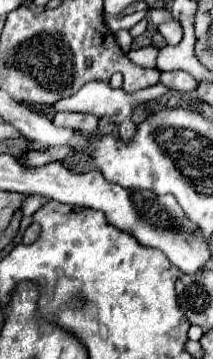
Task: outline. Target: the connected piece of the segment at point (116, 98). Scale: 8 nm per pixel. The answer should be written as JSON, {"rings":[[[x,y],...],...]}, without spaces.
{"rings":[[[98,80],[98,82],[88,82],[88,84],[84,84],[84,86],[82,86],[76,94],[72,94],[70,98],[64,98],[64,100],[56,102],[56,104],[54,104],[54,110],[56,110],[56,112],[64,112],[64,110],[68,110],[68,112],[90,112],[90,114],[94,114],[94,116],[98,116],[98,118],[108,116],[114,124],[118,124],[118,128],[120,128],[120,138],[130,140],[132,134],[136,133],[137,128],[137,125],[131,120],[134,108],[138,108],[140,104],[146,104],[146,102],[150,102],[150,100],[156,100],[156,98],[164,96],[166,92],[168,92],[168,88],[162,86],[160,82],[154,84],[154,86],[148,86],[148,88],[142,88],[142,90],[138,90],[138,92],[128,94],[128,92],[124,92],[122,88],[116,88],[116,90],[114,90],[114,88],[110,86],[110,82]]]}

